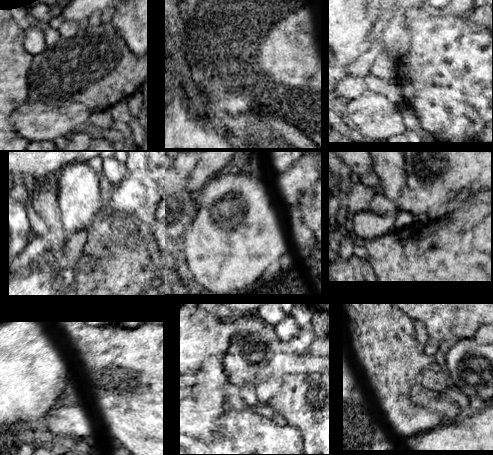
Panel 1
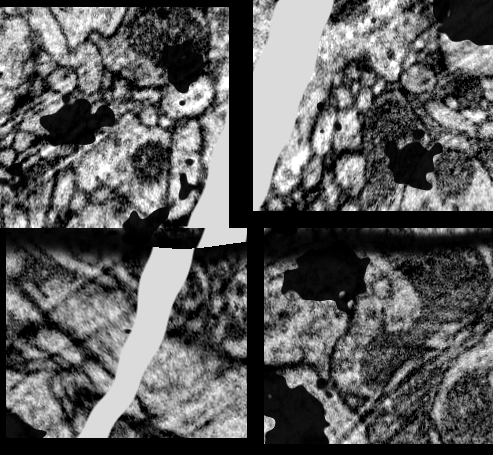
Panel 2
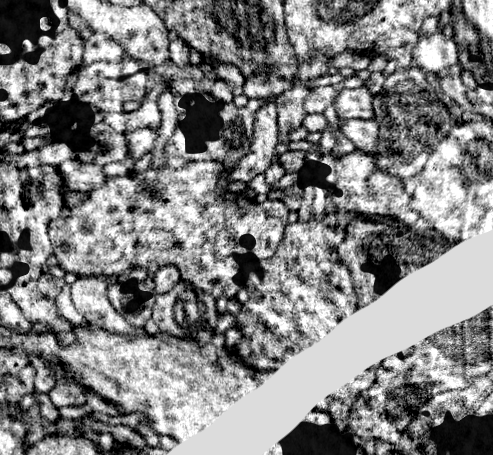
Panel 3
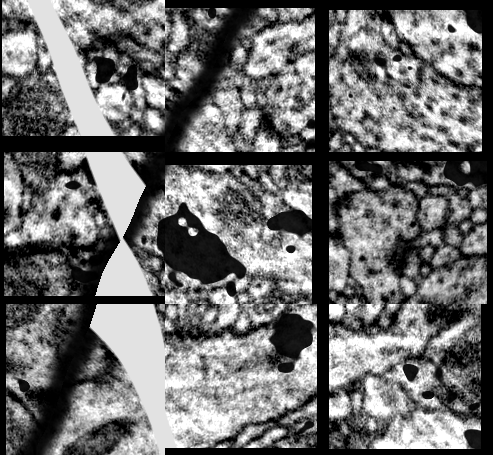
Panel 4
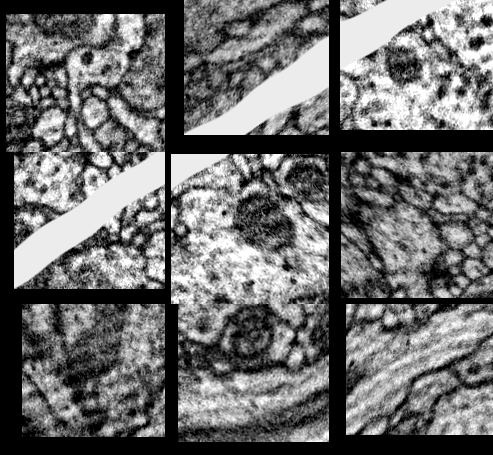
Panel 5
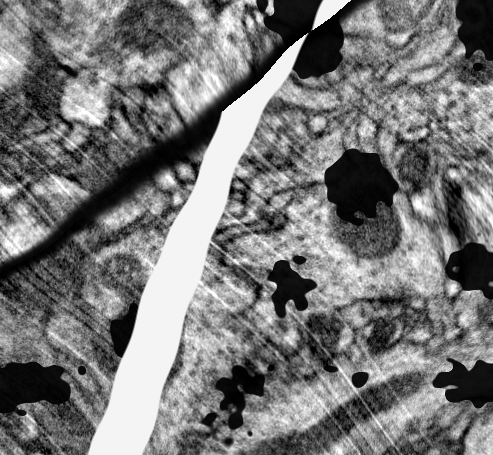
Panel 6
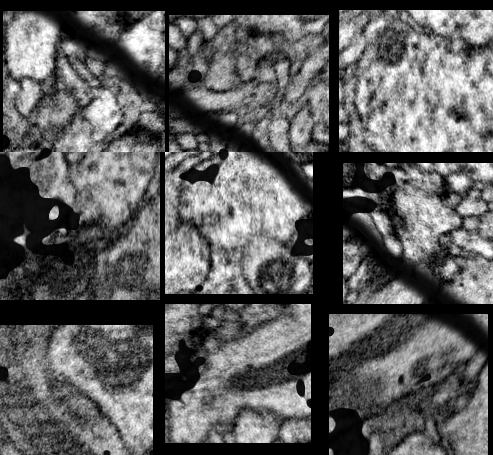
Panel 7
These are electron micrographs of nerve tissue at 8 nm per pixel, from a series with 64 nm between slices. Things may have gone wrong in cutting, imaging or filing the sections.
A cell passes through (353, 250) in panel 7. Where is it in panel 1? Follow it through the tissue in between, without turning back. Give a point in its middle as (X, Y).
(488, 336)

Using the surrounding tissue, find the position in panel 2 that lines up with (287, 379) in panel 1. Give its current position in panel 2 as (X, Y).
(0, 215)

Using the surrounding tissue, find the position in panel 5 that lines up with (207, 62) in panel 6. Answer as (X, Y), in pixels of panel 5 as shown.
(100, 45)

